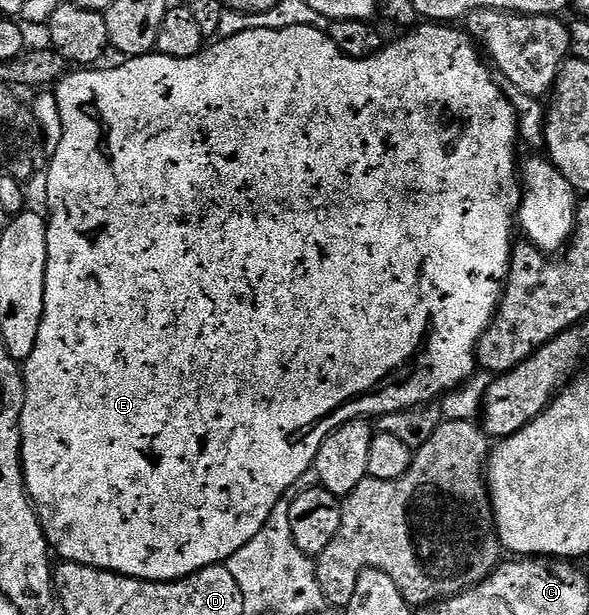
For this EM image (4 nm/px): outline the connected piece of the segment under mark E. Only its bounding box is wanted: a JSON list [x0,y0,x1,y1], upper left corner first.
[20,25,523,583]

